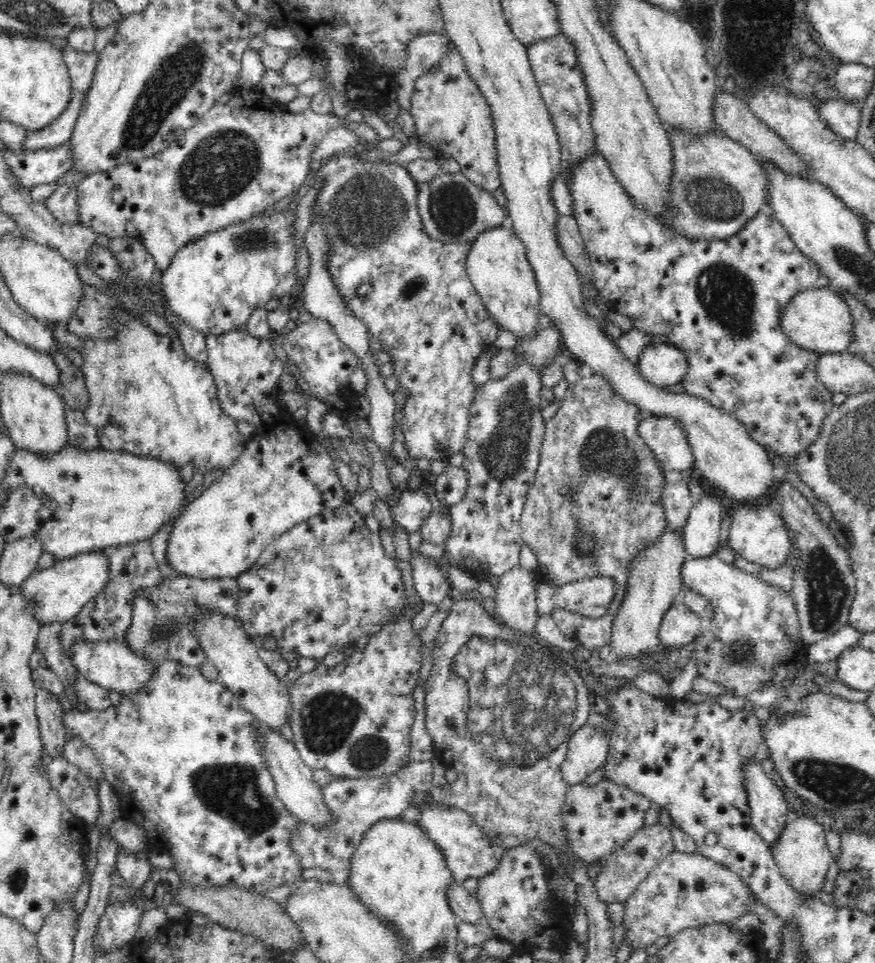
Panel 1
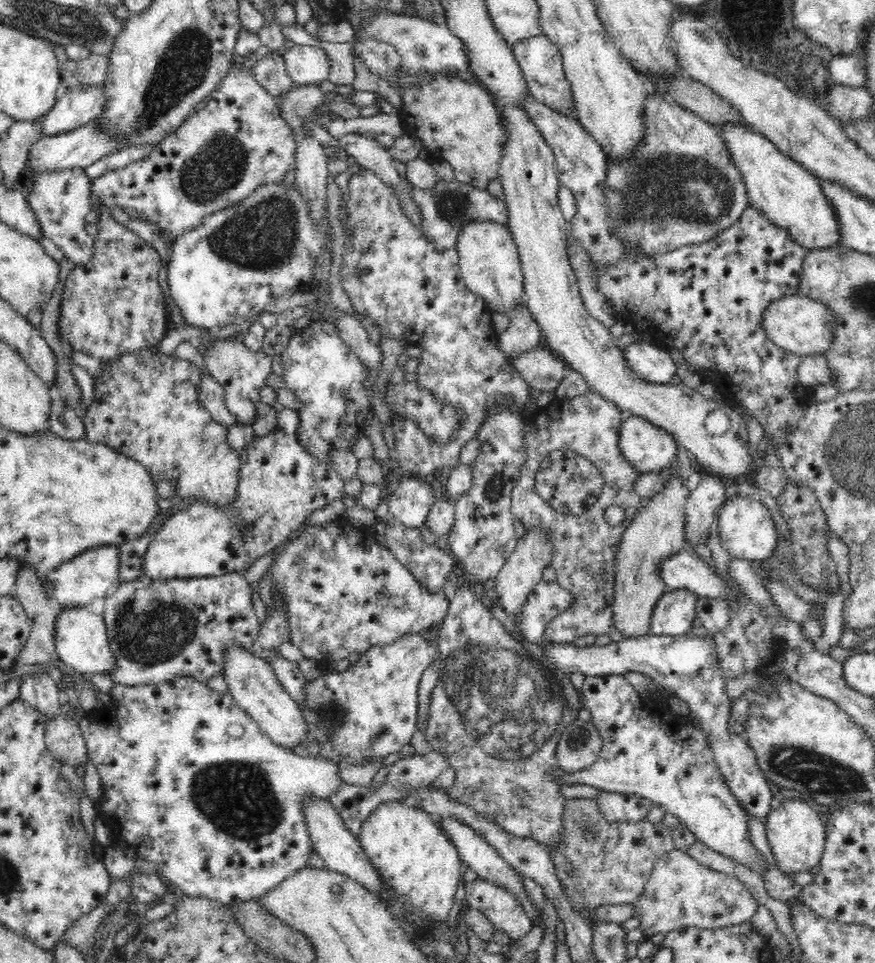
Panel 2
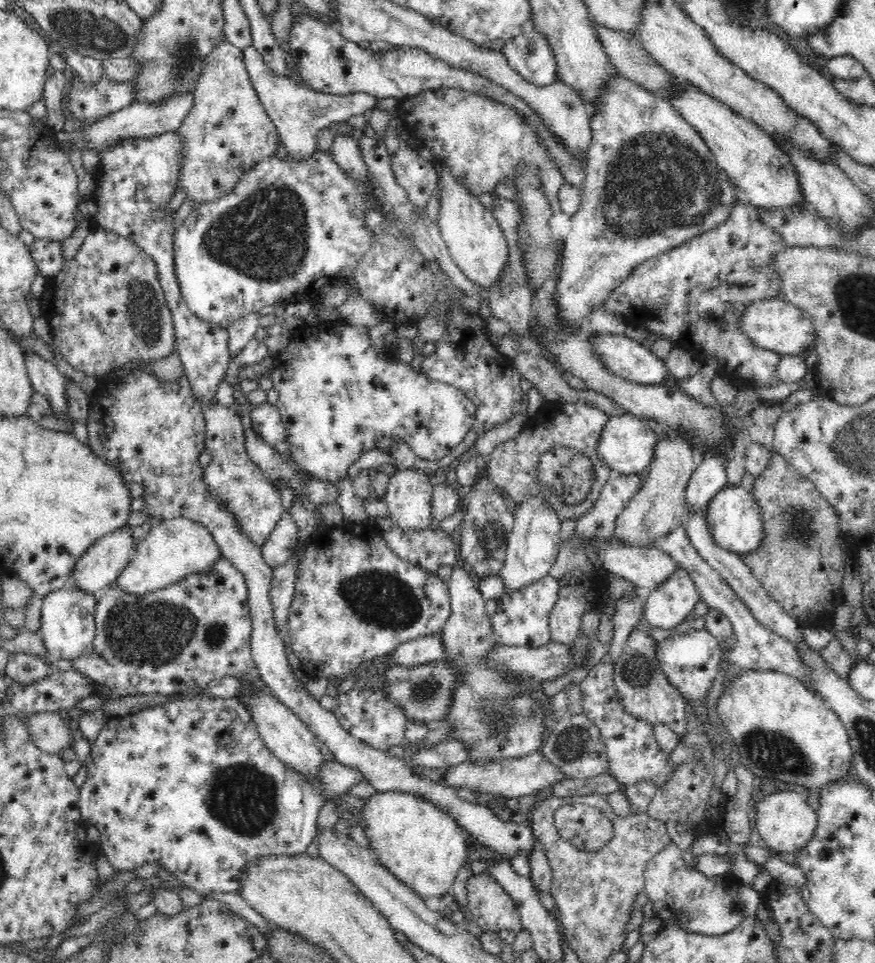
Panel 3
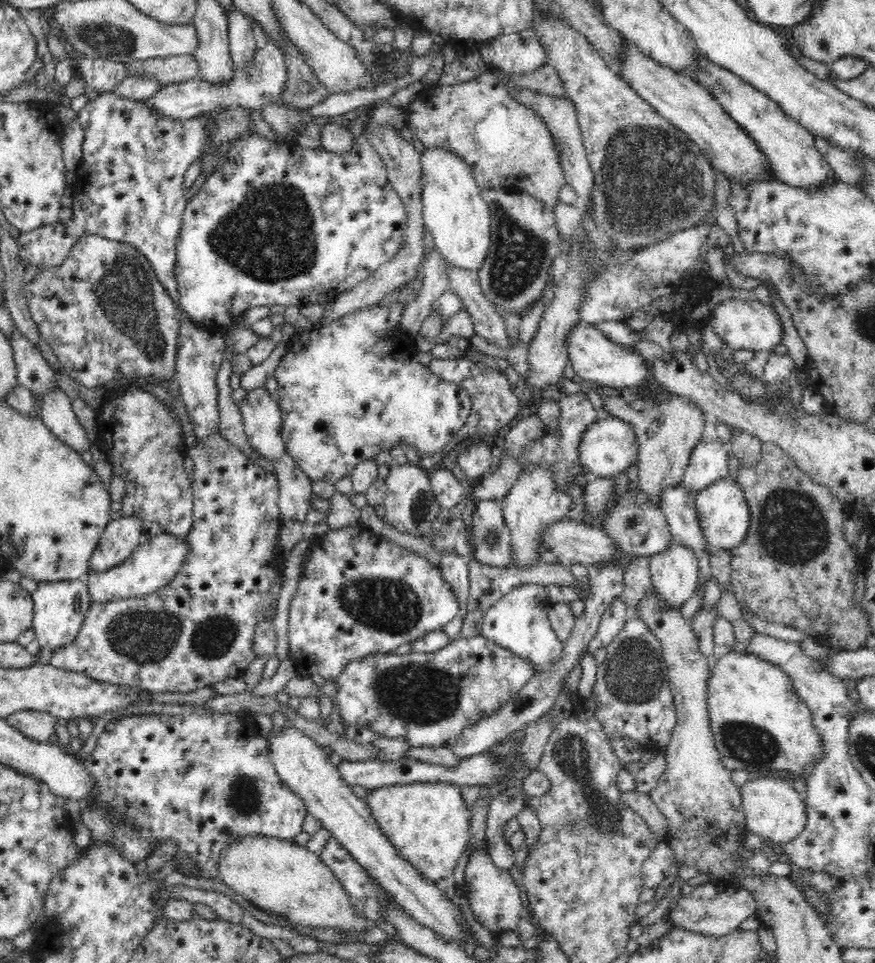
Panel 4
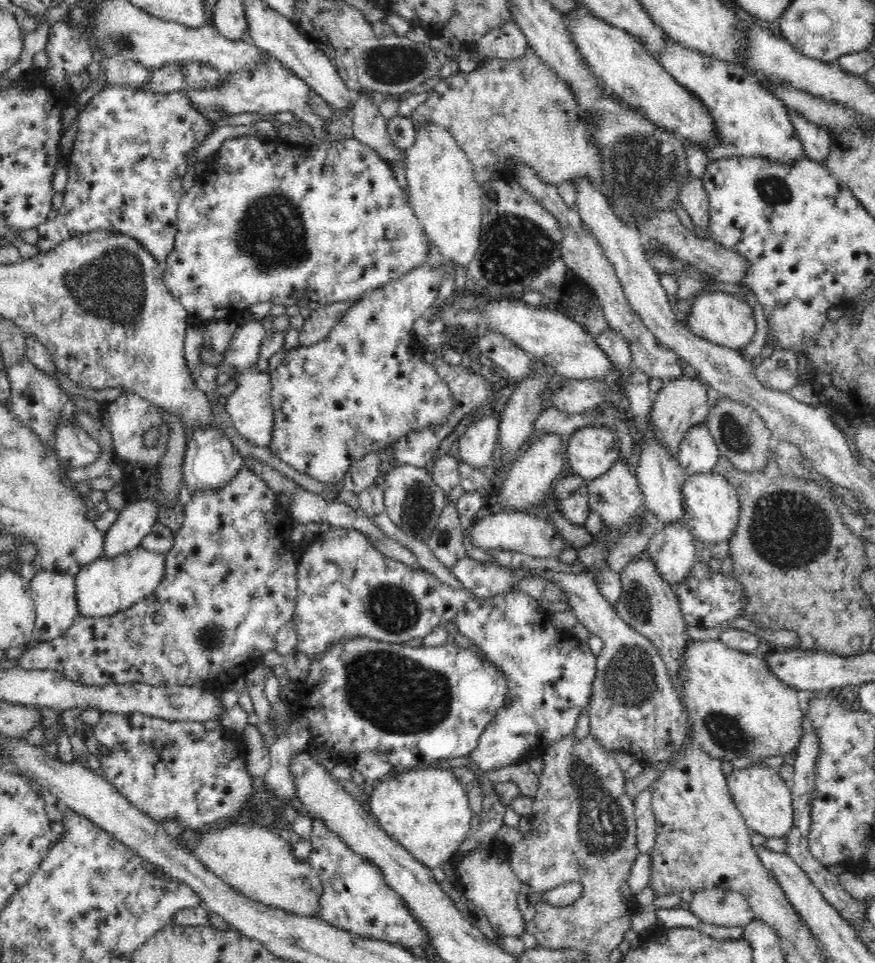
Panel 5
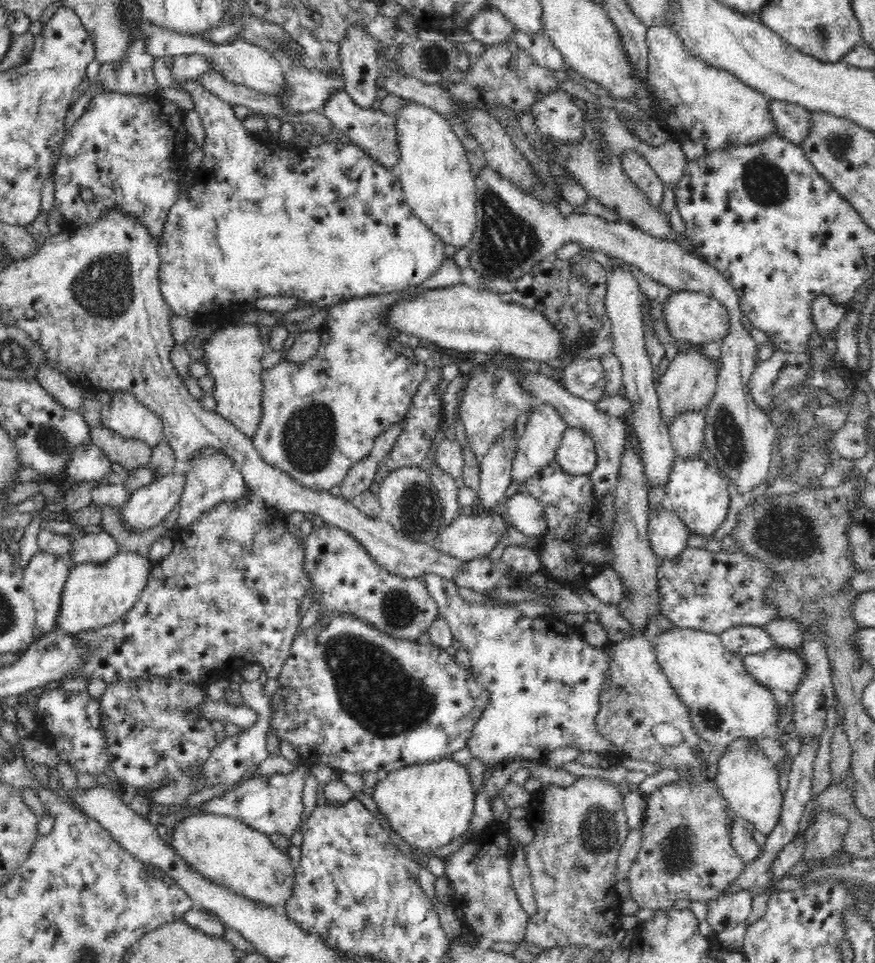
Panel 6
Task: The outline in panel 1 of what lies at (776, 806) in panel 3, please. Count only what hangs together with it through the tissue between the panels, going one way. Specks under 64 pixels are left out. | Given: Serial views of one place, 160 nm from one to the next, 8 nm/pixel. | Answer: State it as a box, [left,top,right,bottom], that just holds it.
[771,813,834,898]

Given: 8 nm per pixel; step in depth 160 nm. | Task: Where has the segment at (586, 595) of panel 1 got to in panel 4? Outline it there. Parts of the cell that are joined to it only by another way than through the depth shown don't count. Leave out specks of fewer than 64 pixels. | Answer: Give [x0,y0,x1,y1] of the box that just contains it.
[480,584,564,669]

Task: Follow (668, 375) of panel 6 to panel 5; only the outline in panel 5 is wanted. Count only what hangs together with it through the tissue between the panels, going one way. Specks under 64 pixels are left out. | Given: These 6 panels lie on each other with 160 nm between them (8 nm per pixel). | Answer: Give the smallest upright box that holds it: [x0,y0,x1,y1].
[650,375,710,461]

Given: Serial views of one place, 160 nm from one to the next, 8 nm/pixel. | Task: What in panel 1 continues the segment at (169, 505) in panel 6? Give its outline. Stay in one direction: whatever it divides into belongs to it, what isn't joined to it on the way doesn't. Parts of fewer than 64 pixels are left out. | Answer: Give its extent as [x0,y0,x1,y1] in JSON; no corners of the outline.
[22,551,110,624]

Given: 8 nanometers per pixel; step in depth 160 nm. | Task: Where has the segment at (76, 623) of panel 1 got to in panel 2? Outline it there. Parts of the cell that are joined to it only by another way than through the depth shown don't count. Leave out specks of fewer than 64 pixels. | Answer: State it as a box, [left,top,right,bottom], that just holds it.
[117,533,150,584]

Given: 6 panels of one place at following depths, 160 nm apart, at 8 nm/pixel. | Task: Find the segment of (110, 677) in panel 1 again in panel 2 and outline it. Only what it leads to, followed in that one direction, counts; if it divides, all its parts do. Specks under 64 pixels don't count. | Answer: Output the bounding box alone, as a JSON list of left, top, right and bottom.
[56,608,114,675]

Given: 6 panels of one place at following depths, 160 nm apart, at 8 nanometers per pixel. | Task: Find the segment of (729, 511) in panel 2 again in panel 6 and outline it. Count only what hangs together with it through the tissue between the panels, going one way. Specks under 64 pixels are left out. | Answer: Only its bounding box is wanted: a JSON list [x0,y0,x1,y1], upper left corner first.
[665,456,731,538]

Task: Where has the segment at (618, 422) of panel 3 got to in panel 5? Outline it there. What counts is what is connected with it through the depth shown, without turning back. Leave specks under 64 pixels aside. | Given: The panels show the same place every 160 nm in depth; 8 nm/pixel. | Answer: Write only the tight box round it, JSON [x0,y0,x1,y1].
[567,426,620,482]

